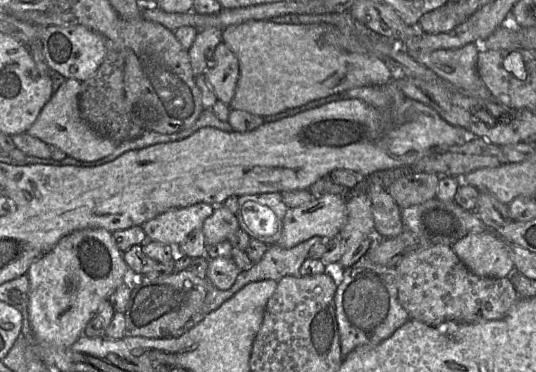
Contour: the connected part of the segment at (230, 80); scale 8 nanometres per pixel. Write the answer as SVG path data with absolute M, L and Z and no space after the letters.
M221 41L215 48L212 63L204 73L212 85L217 100L230 106L240 75L236 55Z

